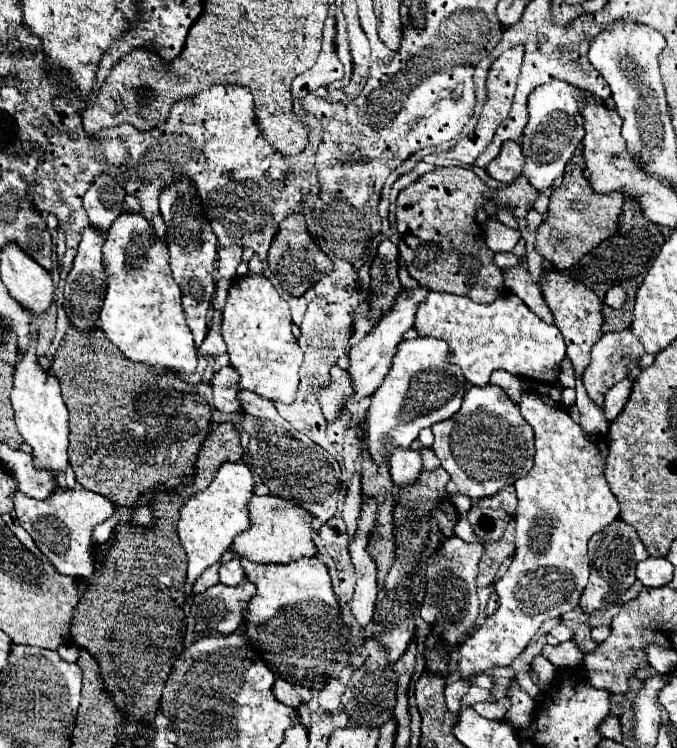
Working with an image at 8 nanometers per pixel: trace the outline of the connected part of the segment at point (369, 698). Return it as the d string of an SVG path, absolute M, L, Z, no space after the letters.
M368 638L366 642L366 650L368 650L368 660L366 664L354 672L344 696L342 696L342 706L344 710L350 712L350 718L354 724L358 726L366 726L366 728L380 728L394 712L394 704L396 704L396 670L394 666L390 666L386 662L386 648L380 646L380 642L376 638Z

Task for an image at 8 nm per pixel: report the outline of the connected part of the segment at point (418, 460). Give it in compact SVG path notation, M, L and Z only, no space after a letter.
M412 448L410 450L394 450L388 464L390 464L392 480L400 488L418 478L418 474L422 470L422 456L418 454L418 450L412 450Z

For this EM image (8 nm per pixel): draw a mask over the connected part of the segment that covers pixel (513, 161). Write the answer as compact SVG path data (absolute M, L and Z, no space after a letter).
M508 140L502 146L502 152L498 154L498 158L494 158L488 166L486 172L494 178L494 180L516 180L522 174L524 168L524 154L518 142Z

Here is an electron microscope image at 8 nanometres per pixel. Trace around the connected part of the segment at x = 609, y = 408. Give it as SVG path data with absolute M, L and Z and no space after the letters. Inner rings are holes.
M624 378L622 382L614 384L608 392L606 392L606 402L604 402L604 412L608 420L614 420L616 414L622 412L622 408L626 406L626 398L630 398L630 386L632 386L632 378Z

